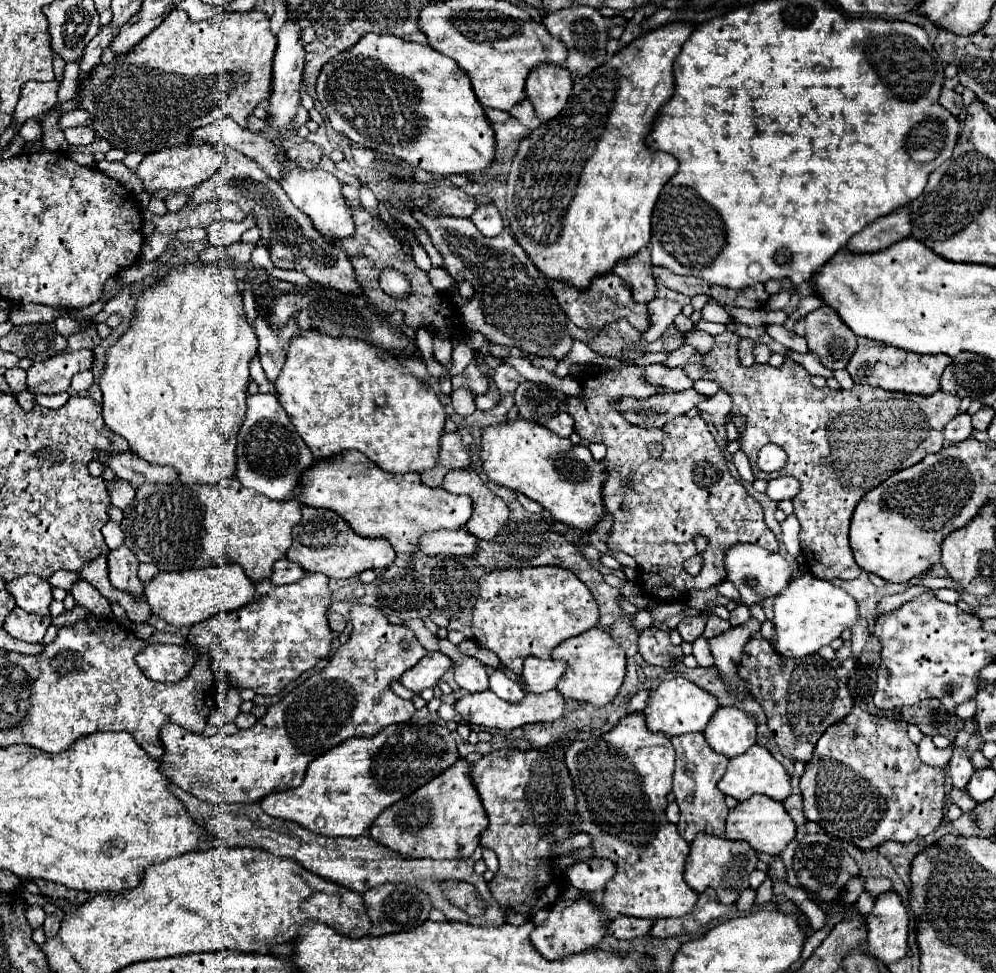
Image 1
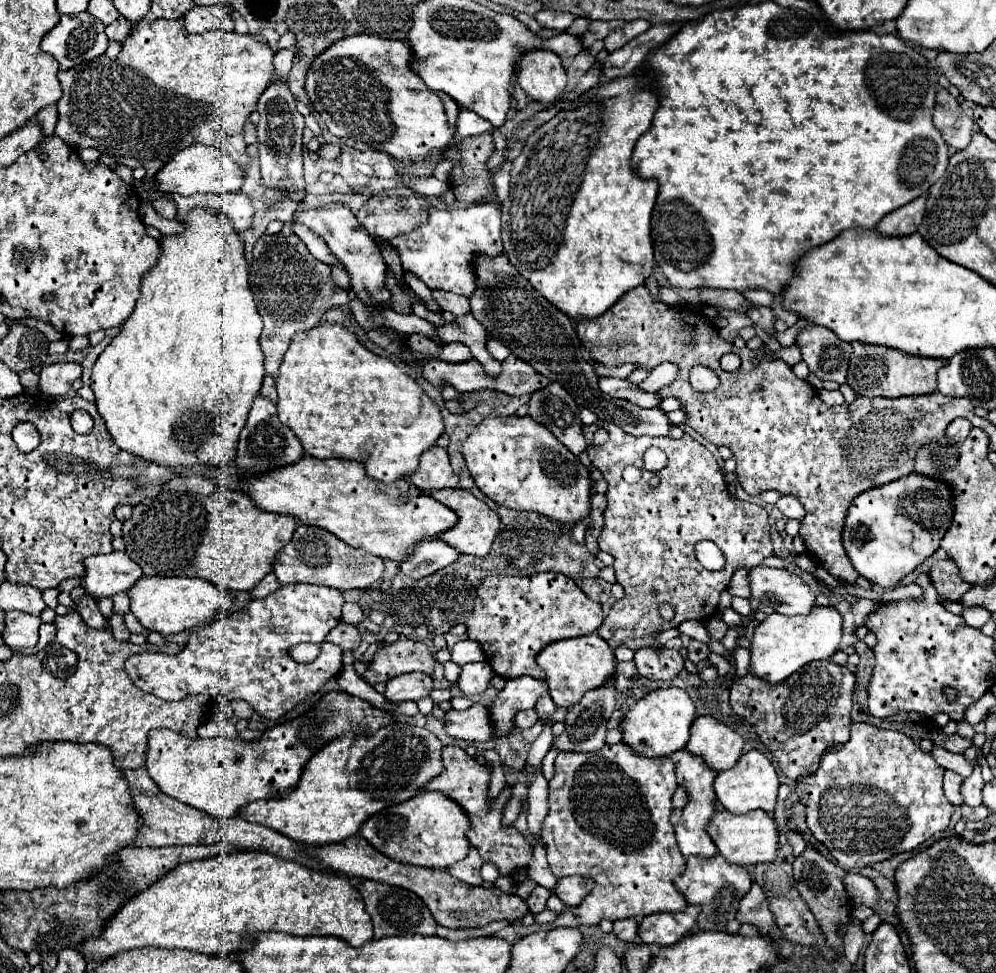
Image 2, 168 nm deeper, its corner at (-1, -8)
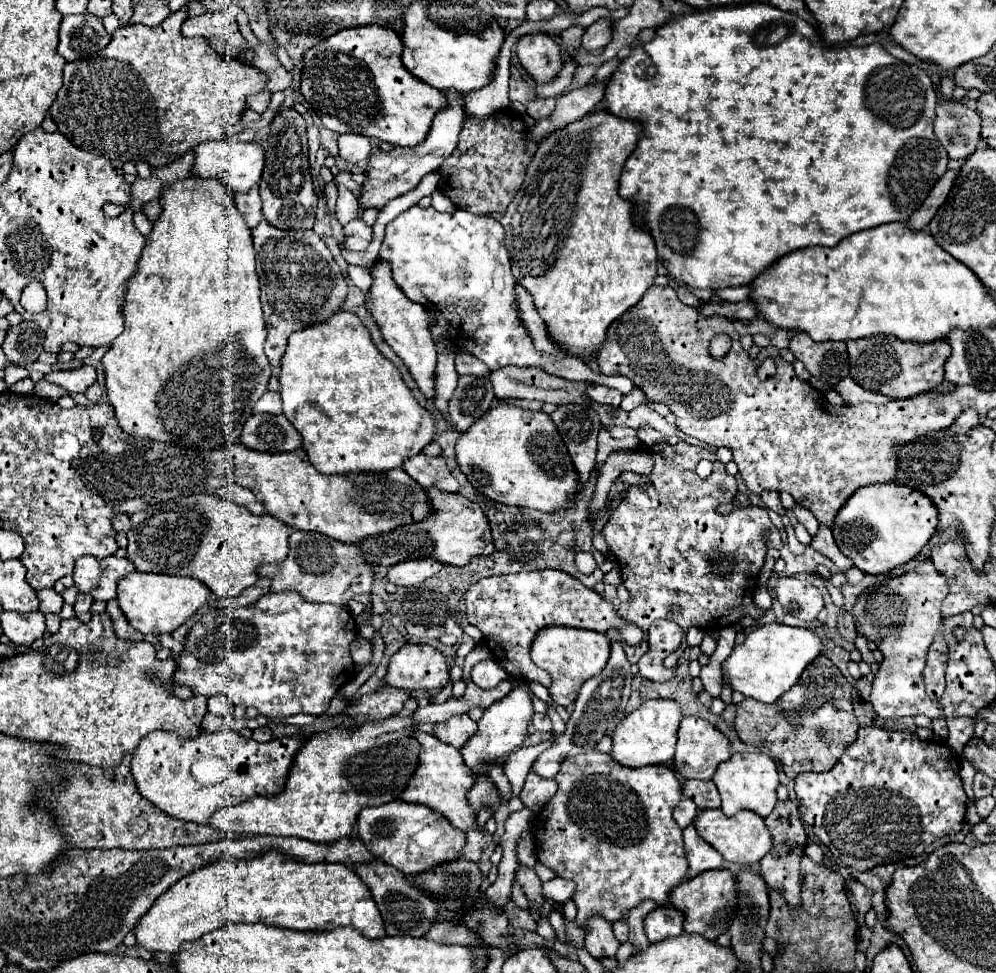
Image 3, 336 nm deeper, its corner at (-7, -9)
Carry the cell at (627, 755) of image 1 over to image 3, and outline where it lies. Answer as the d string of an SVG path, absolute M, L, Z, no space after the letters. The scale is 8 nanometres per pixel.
M586 752L566 758L554 780L558 782L558 792L532 822L532 834L538 846L538 860L560 878L576 882L574 902L578 906L578 926L584 928L592 916L602 916L610 924L624 920L628 910L644 900L652 900L658 906L670 904L672 888L682 884L688 872L682 828L672 818L682 798L678 772L670 766L642 766L640 770L632 770L620 766L620 762L612 762L610 754Z

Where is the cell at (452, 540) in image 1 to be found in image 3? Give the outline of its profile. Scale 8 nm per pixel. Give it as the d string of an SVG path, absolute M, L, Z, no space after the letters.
M416 558L398 562L388 570L388 580L396 586L414 586L424 582L430 576L436 576L444 568L442 562L436 562L434 558Z

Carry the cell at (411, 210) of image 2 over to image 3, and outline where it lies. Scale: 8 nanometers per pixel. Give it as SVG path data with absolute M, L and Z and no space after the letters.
M358 216L344 226L344 234L346 234L346 248L348 250L366 250L368 244L372 242L374 230L372 230L372 226L368 226L362 220L362 216Z

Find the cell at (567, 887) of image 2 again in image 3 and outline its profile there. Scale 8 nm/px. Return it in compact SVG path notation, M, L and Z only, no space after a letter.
M554 878L550 882L542 884L542 892L546 898L552 898L554 902L568 902L572 900L572 894L576 892L576 884L572 880L564 880L564 878Z

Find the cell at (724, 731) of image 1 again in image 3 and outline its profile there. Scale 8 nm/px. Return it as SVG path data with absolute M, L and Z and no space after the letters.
M686 716L684 722L680 722L674 768L678 770L678 774L682 778L686 778L686 780L690 780L690 778L708 780L714 776L718 764L728 760L730 756L732 756L732 742L728 740L728 736L720 734L720 730L716 730L708 720L696 718L696 716Z

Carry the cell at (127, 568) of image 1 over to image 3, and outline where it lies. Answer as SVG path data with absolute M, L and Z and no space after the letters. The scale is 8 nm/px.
M82 556L80 560L76 560L74 566L74 582L76 588L84 594L90 594L94 600L112 600L116 598L116 586L118 580L124 578L126 574L134 572L136 568L132 566L130 558L116 558L116 556L108 556L108 558L96 558L96 556Z

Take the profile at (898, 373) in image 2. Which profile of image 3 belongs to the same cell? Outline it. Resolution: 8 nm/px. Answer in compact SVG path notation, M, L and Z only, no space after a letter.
M894 336L848 340L846 346L850 354L850 376L862 388L890 398L910 398L938 388L944 380L944 362L952 354L950 344L944 340L932 344L912 344L912 342L902 342Z

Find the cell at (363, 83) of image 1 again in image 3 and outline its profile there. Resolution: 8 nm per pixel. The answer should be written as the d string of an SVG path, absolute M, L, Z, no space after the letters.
M358 26L340 30L340 34L326 38L324 42L316 44L312 50L304 54L302 88L300 88L302 96L312 106L312 110L318 112L322 124L332 132L362 134L368 138L388 142L392 146L418 146L428 136L434 116L440 110L444 110L448 102L440 90L412 76L402 64L400 54L402 40L394 30L380 26Z

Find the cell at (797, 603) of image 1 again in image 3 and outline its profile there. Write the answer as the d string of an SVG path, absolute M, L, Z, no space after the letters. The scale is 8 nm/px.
M780 622L764 624L748 632L742 646L734 646L732 654L722 664L724 676L734 690L740 690L748 698L770 704L798 682L804 668L814 658L818 658L824 648L824 640L816 634L814 628L788 626Z

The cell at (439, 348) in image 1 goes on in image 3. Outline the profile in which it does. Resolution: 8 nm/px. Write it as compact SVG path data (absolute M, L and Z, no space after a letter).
M372 262L366 266L372 270L372 290L364 294L366 310L376 320L384 340L392 346L392 350L402 358L402 362L408 366L410 374L414 376L420 390L434 398L434 366L436 366L436 346L432 342L432 320L428 318L428 310L420 306L418 302L408 302L404 298L404 292L392 282L392 270L388 270L388 262Z

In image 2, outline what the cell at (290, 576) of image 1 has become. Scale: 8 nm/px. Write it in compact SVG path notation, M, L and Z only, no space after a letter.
M268 573L254 589L250 589L250 597L252 597L252 599L262 599L262 597L274 593L278 587L280 587L280 583L278 583L278 579L274 577L274 573Z

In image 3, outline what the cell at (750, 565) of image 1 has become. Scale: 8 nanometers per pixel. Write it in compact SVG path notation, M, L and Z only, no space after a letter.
M778 576L774 594L784 610L802 622L814 622L818 612L824 608L822 592L814 584L796 576Z

